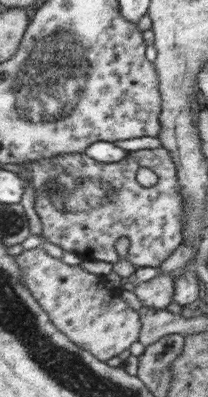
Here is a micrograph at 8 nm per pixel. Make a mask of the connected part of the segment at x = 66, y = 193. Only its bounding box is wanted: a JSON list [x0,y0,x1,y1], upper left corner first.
[18,147,185,269]

